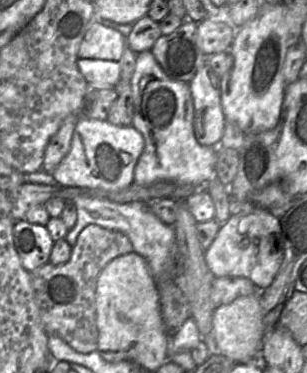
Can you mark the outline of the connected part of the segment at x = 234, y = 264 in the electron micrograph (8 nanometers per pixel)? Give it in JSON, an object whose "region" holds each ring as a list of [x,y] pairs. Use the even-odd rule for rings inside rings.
{"region":[[[231,199],[231,215],[222,223],[212,244],[204,252],[205,262],[215,278],[245,277],[250,279],[258,290],[265,290],[274,281],[283,261],[283,240],[280,219],[269,210],[252,202],[235,203]]]}

